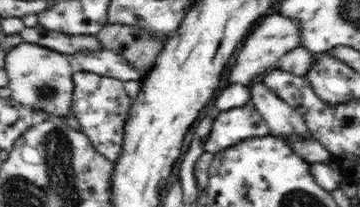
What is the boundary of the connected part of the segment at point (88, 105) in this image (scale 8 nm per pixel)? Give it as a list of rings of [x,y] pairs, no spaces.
[[[76,69],[73,75],[75,90],[72,97],[72,112],[92,146],[112,163],[122,155],[124,126],[130,115],[133,99],[126,94],[124,82],[93,72]]]

